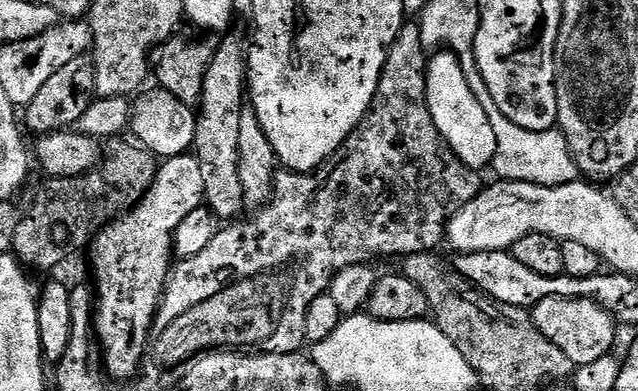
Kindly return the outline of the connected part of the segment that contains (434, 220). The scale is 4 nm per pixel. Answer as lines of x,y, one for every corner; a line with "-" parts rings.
403,22
402,32
396,37
386,53
386,64
382,70
382,76
378,82
378,92
374,95
374,103
366,112
358,128
346,138
342,147
335,155
330,156
325,163
319,165
314,171
291,171
289,169
279,170
274,176
274,194
270,196
269,203
257,212
258,219
251,223
231,222
223,229
215,230
212,241
200,249
200,253
193,255
191,259
182,259
181,262
171,270
162,297
162,303
158,306
158,316
154,319
154,327
150,330
150,341
148,344
148,367
154,371
170,371
173,367
189,364
199,358
203,353
211,351
237,351
239,353
257,353
259,355
293,355
303,350
306,343
304,333
304,320
308,318
308,305
316,301
316,297
327,294
330,283
344,269
352,265
373,264
373,259
390,259
393,255
405,257
438,249
438,245
445,242
451,218
456,215
479,195
484,189
477,170
470,168
458,157
443,135
436,128
432,120
431,111
427,105
427,69
429,67
430,55
428,48
421,41
421,29
417,22

